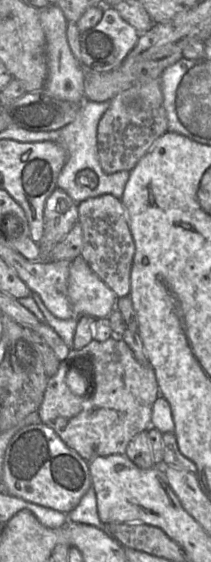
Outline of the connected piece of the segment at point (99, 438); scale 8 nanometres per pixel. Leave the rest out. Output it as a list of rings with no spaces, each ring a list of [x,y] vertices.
[[[109,338],[108,340],[101,342],[92,340],[89,344],[81,349],[71,349],[68,357],[65,360],[60,361],[57,373],[50,377],[48,381],[44,398],[39,408],[40,423],[52,428],[69,447],[76,450],[87,462],[89,462],[97,456],[124,454],[129,442],[136,435],[151,427],[153,405],[156,399],[160,396],[160,389],[154,369],[149,363],[141,363],[122,338]]]

